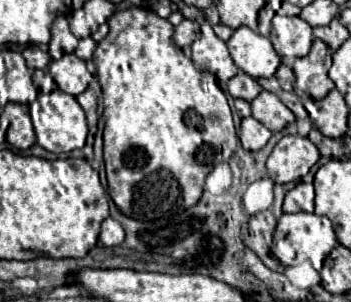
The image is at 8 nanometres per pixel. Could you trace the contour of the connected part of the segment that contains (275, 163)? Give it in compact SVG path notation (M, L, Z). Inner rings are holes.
M283 136L271 156L267 158L269 178L277 184L293 182L309 172L309 168L319 160L319 152L309 138L303 136Z

